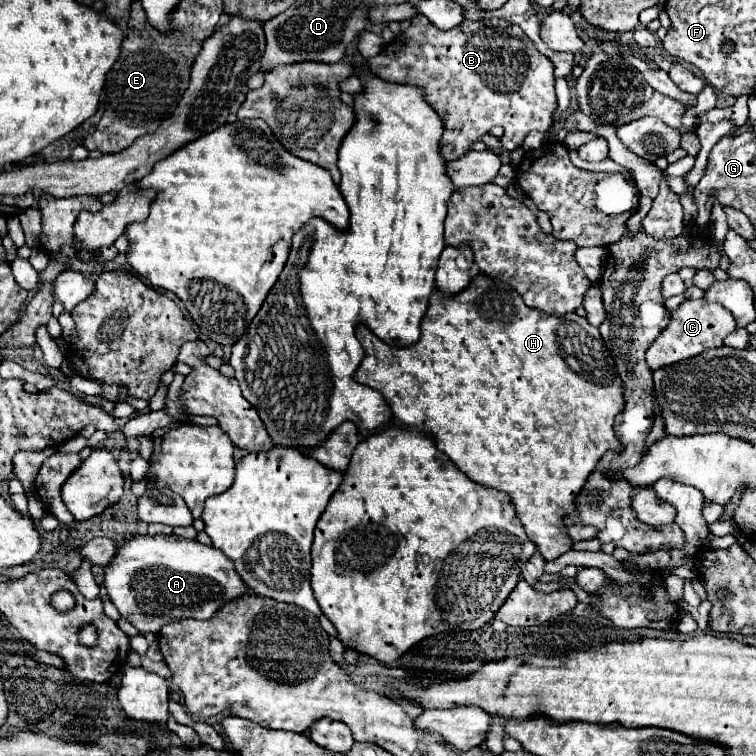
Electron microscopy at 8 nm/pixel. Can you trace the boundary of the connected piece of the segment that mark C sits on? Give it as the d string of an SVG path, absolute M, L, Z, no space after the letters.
M705 298L701 300L685 300L677 310L671 312L671 320L667 328L655 338L655 342L645 352L645 360L651 370L661 366L669 366L691 356L697 356L709 348L721 348L723 340L737 328L733 314L719 304L709 304Z

